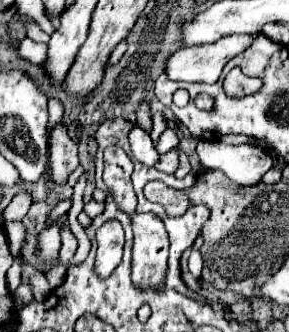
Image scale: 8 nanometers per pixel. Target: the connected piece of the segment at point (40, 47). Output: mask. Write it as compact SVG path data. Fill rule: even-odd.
M25 39L25 41L21 41L17 55L19 55L19 59L23 59L27 63L39 65L47 57L47 45L45 43L33 43L31 39Z

